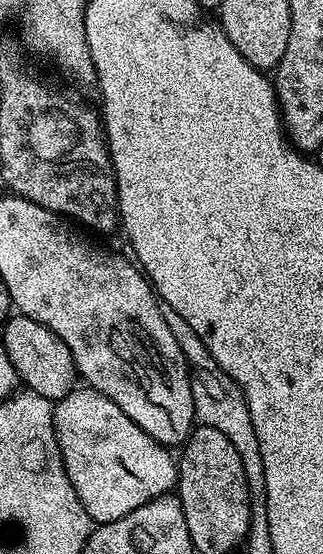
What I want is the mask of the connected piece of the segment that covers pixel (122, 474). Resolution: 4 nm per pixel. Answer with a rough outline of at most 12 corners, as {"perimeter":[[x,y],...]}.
{"perimeter":[[110,397],[53,406],[64,468],[93,524],[177,486],[178,463]]}

